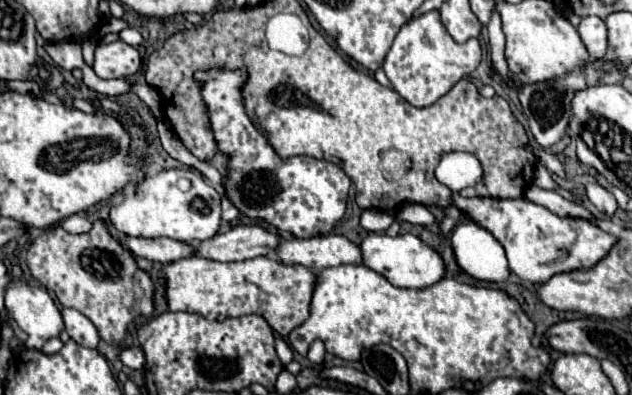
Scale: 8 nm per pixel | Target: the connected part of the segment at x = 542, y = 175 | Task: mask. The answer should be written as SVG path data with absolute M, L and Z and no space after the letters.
M537 164L537 166L535 166L533 181L535 185L542 189L557 189L557 185L555 185L553 177L549 175L547 167L543 166L542 164Z

